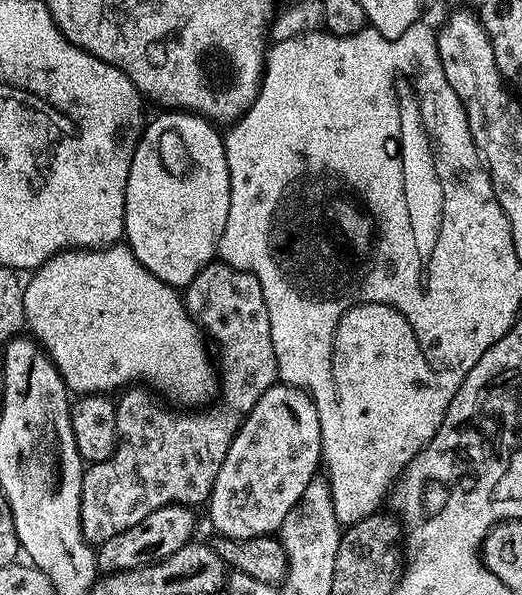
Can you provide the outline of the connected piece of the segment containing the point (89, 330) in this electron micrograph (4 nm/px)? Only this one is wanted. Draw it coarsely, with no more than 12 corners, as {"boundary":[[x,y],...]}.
{"boundary":[[128,245],[32,272],[24,326],[70,392],[218,394],[182,292]]}

